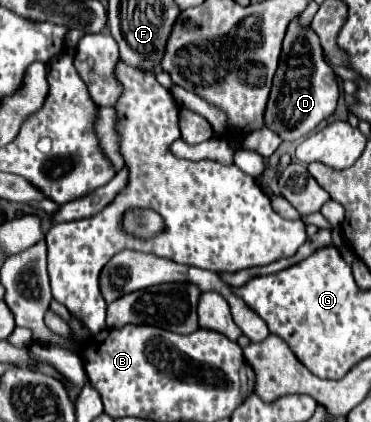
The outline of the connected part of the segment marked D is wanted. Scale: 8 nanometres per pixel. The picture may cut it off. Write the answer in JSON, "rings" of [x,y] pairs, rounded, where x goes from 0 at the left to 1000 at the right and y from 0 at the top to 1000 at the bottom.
{"rings":[[[806,38],[774,62],[763,90],[763,118],[747,175],[736,185],[736,213],[720,242],[714,294],[725,308],[747,313],[763,332],[801,332],[854,303],[860,289],[887,280],[908,251],[914,204],[903,190],[903,171],[871,137],[871,114],[854,76],[838,62],[817,62]]]}

